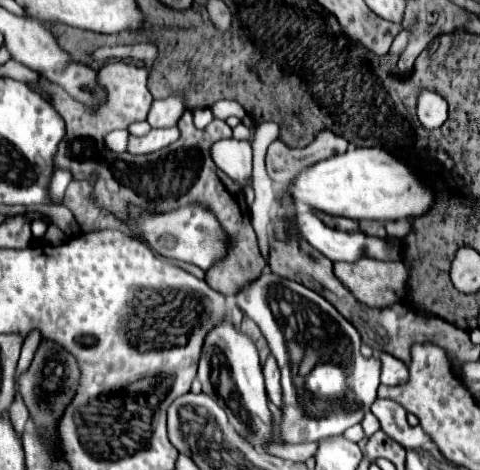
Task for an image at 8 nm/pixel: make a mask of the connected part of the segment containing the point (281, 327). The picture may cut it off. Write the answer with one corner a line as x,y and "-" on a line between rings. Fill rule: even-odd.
269,271
243,285
235,293
235,301
243,315
259,325
271,355
277,359
285,399
279,431
287,443
343,435
351,425
363,421
377,399
381,361
359,353
357,329
325,297

